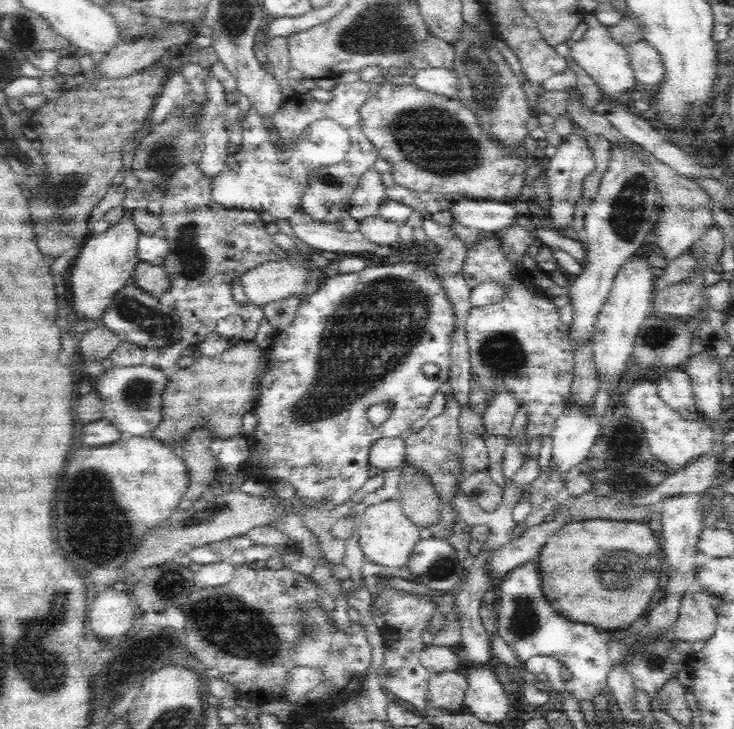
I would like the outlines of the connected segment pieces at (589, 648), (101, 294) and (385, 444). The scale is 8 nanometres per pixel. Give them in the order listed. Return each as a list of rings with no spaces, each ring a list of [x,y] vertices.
[[[537,559],[513,568],[498,584],[496,634],[506,642],[522,667],[533,656],[550,656],[560,661],[570,670],[570,680],[564,683],[564,688],[578,702],[592,701],[598,694],[607,691],[608,674],[616,664],[608,655],[609,633],[601,632],[590,624],[567,620],[556,613],[544,597]]]
[[[125,215],[114,226],[109,226],[102,234],[90,235],[73,257],[70,275],[70,296],[72,309],[78,318],[98,320],[100,324],[104,309],[112,302],[118,289],[126,286],[126,280],[132,277],[138,259],[137,246],[141,231],[133,219]]]
[[[401,437],[377,440],[369,452],[370,466],[383,471],[400,468],[405,463],[405,440]]]

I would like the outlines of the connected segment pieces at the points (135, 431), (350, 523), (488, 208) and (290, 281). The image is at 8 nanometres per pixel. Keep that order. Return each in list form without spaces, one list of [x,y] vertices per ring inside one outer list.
[[[154,365],[113,366],[97,380],[96,390],[103,402],[103,415],[120,431],[121,440],[150,437],[162,420],[162,392],[169,378]]]
[[[392,499],[361,509],[357,521],[352,517],[335,518],[334,524],[331,526],[331,533],[340,540],[346,540],[354,534],[356,528],[360,535],[359,546],[364,557],[374,564],[395,569],[406,566],[410,553],[421,539],[420,531],[422,529],[408,519],[401,509],[399,501]]]
[[[464,199],[450,206],[453,220],[482,234],[502,233],[518,217],[512,203]]]
[[[300,254],[259,264],[240,277],[250,304],[261,308],[288,295],[309,293],[305,288],[306,281],[307,264],[302,264]]]

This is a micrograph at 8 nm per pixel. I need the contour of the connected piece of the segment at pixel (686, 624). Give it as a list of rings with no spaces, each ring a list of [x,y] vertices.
[[[686,592],[681,599],[679,616],[673,625],[673,642],[706,643],[716,631],[718,614],[711,606],[709,594]]]

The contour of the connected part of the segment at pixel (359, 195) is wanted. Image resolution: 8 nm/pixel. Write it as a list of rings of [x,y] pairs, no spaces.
[[[368,168],[362,174],[360,182],[349,198],[349,215],[357,221],[363,218],[378,215],[380,199],[385,197],[385,187],[382,185],[380,172],[376,168]]]

